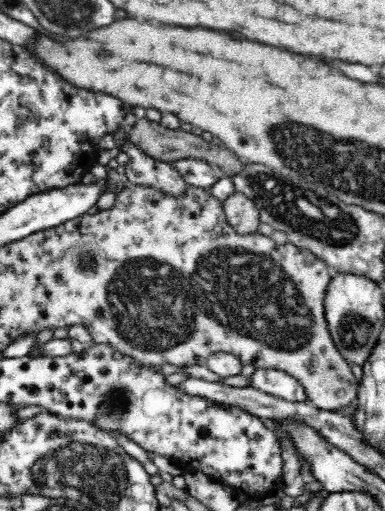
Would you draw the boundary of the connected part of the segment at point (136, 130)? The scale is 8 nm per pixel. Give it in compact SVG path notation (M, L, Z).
M146 117L139 121L131 120L130 124L125 127L125 138L130 144L137 146L146 156L168 164L173 160L183 159L183 157L202 157L209 163L219 166L227 177L233 176L242 167L241 162L228 149L223 150L207 143L198 132L167 129L160 122L151 121Z

